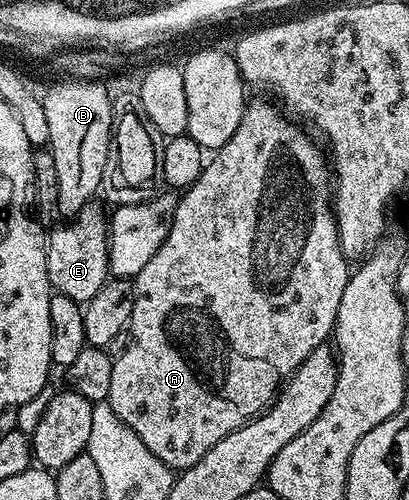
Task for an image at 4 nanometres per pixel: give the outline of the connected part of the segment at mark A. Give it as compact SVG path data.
M264 97L256 98L260 99L253 103L251 100L245 106L244 116L234 137L230 137L230 141L226 141L226 145L222 145L211 156L209 163L207 160L203 164L200 176L179 196L167 241L134 276L134 309L130 334L127 336L128 344L125 345L124 352L120 356L117 354L112 360L110 393L106 402L113 407L120 420L142 439L146 448L176 473L181 473L195 462L201 461L203 455L227 434L234 433L272 406L282 384L291 378L306 361L306 357L320 345L329 342L336 326L338 301L342 301L342 289L346 289L348 284L350 263L340 248L329 160L323 150L312 151L312 143L308 140L309 132L303 126L285 118L275 102Z

